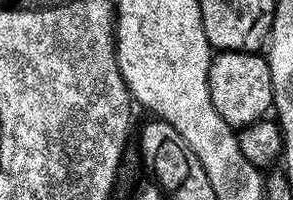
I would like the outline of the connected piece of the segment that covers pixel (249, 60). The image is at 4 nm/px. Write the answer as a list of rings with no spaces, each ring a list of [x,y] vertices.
[[[216,51],[211,57],[209,66],[209,98],[213,102],[213,110],[225,118],[225,122],[236,130],[249,126],[253,122],[264,119],[273,108],[273,78],[269,74],[266,55],[259,52],[221,52]]]

